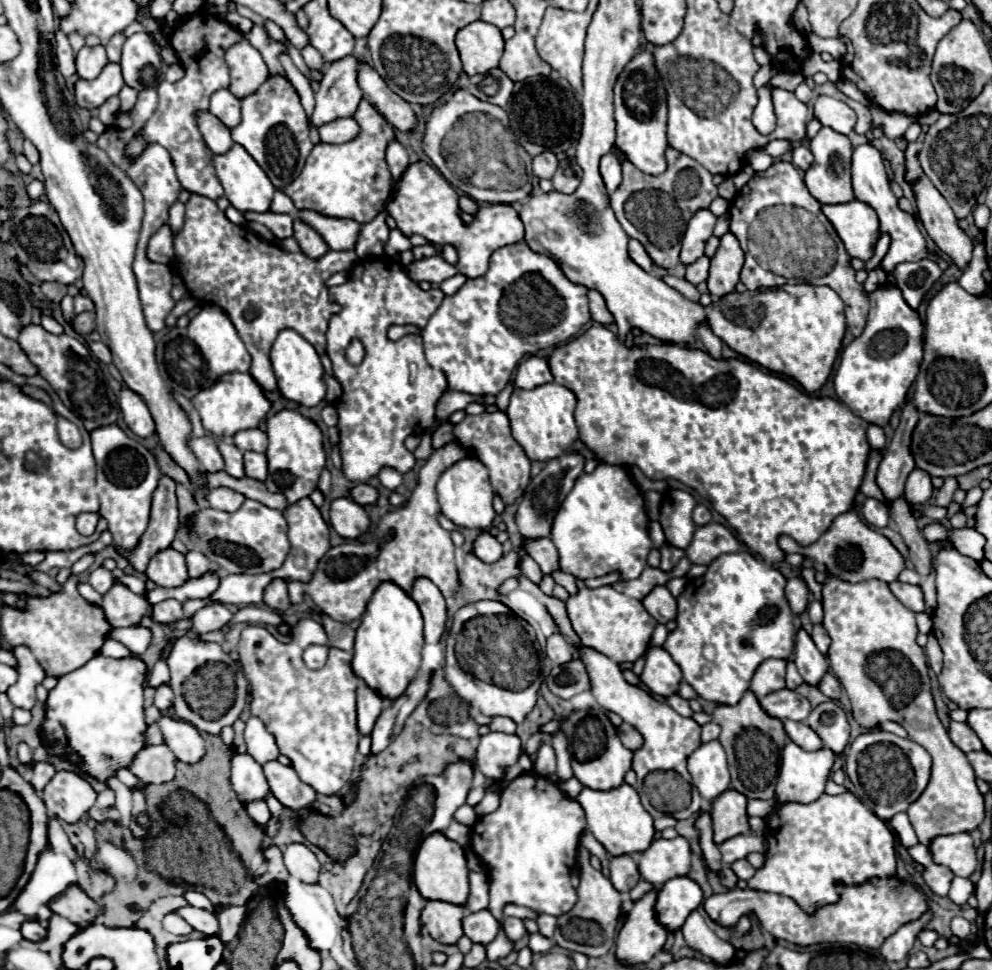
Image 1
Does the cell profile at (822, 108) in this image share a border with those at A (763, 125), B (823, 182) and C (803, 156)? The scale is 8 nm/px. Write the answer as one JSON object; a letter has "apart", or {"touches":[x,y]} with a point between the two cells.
{"A":"apart","B":{"touches":[834,130]},"C":"apart"}

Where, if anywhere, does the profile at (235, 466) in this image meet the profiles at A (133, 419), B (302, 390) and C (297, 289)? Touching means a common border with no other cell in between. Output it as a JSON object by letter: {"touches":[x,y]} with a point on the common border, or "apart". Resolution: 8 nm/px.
{"A":"apart","B":"apart","C":"apart"}

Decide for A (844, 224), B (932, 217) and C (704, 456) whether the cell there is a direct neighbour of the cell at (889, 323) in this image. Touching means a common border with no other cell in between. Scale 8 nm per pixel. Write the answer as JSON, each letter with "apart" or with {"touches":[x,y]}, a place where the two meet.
{"A":"apart","B":"apart","C":{"touches":[852,411]}}

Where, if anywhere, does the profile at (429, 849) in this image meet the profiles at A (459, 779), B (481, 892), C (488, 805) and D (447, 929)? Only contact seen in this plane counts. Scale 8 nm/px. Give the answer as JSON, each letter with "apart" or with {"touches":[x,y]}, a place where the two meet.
{"A":{"touches":[432,833]},"B":{"touches":[469,888]},"C":"apart","D":{"touches":[445,901]}}

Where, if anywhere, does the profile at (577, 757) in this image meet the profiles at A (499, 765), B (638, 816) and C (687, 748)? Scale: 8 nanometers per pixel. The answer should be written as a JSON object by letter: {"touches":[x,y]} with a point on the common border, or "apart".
{"A":"apart","B":{"touches":[602,790]},"C":{"touches":[631,760]}}

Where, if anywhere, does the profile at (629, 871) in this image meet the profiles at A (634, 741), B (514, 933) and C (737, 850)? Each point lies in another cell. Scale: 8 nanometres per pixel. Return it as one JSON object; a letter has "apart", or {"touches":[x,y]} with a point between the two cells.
{"A":"apart","B":"apart","C":"apart"}

